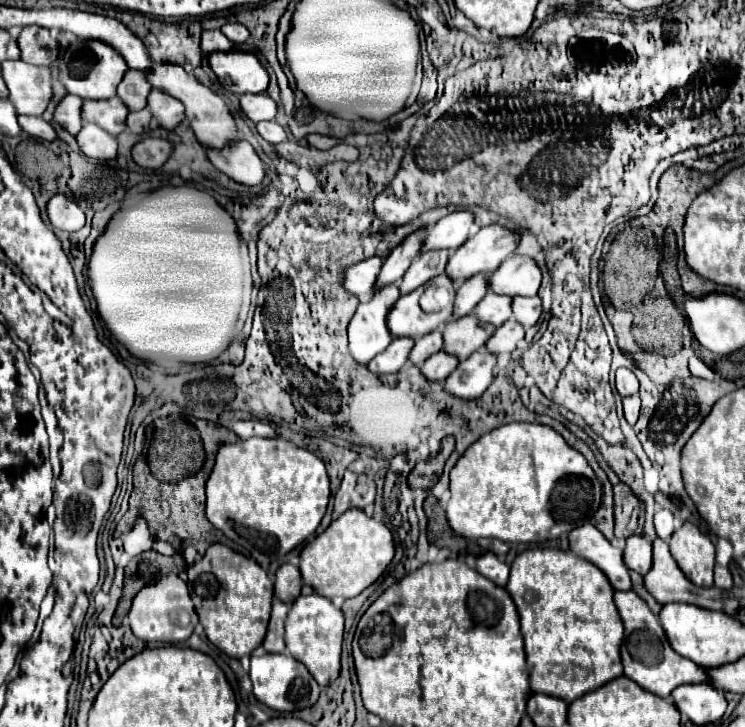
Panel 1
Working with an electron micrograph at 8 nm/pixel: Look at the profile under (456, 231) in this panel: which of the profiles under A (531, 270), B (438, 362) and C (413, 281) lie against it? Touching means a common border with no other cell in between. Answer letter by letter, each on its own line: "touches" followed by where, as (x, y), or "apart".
A: apart
B: apart
C: touches (435, 250)

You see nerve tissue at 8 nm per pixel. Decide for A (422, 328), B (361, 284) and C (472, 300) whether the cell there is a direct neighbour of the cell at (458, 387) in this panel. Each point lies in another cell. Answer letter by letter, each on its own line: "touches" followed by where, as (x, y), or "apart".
A: apart
B: apart
C: apart

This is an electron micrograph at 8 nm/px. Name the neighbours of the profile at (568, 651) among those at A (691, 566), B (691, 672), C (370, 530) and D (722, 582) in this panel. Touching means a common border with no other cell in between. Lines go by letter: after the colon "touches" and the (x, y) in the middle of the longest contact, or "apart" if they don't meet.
A: apart
B: touches (623, 631)
C: apart
D: apart

